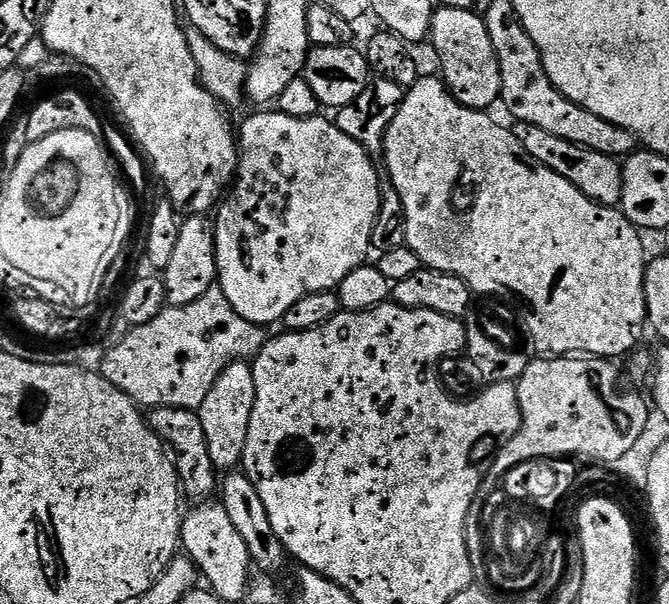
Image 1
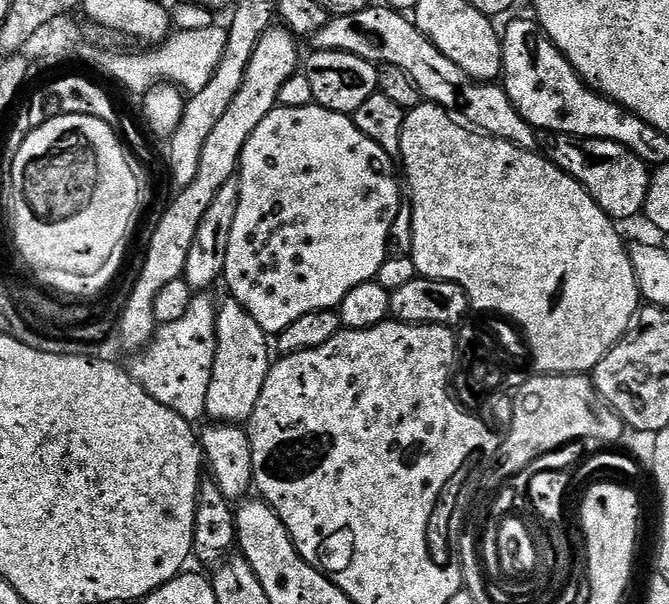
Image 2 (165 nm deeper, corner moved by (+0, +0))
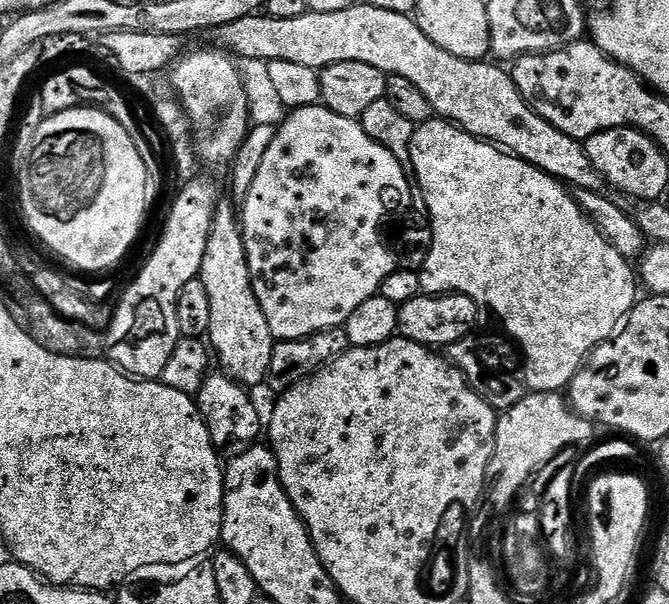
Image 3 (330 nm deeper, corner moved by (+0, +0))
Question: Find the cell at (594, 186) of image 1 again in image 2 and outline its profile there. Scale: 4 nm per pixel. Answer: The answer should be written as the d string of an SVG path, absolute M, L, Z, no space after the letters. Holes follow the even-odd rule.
M549 132L543 137L542 152L551 164L577 180L613 221L632 220L643 213L652 172L649 165L626 146L609 140L584 140L580 136Z

